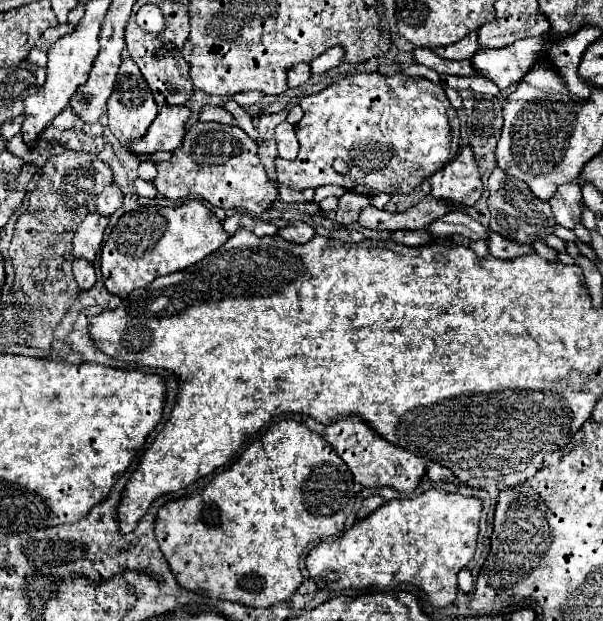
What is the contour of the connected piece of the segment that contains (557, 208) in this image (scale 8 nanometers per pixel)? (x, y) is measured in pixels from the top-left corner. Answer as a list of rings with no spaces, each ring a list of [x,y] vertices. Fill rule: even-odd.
[[[576,181],[564,183],[556,189],[556,193],[548,199],[548,205],[552,207],[552,213],[558,225],[572,229],[574,223],[580,221],[580,207],[578,207],[580,199],[582,199],[582,193]]]

